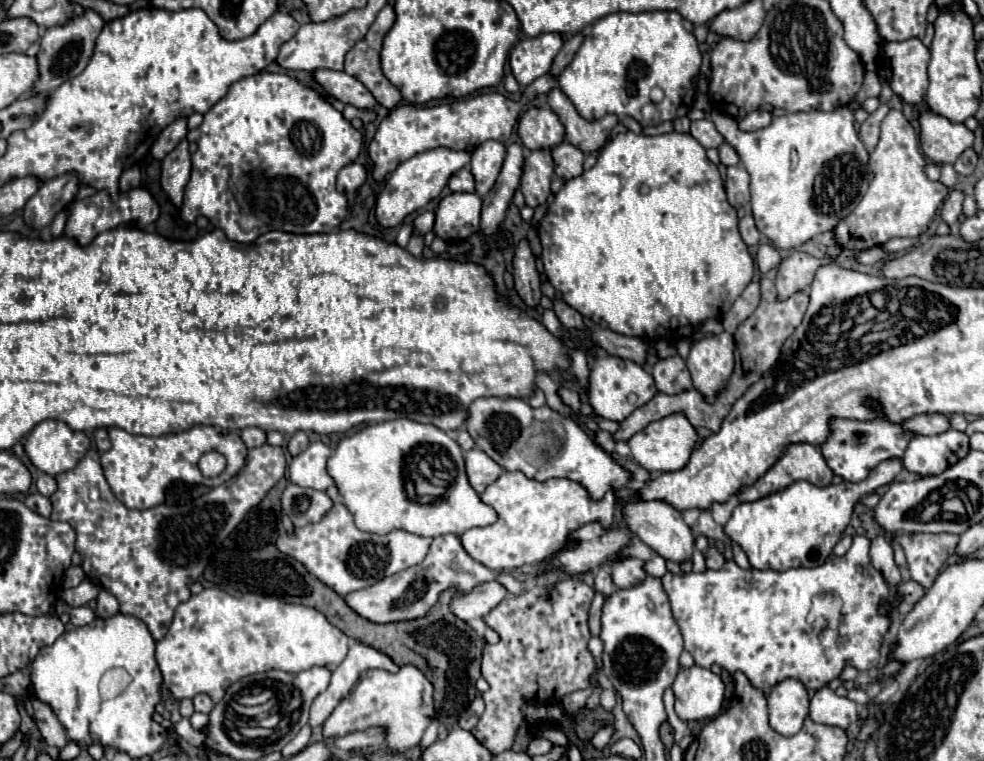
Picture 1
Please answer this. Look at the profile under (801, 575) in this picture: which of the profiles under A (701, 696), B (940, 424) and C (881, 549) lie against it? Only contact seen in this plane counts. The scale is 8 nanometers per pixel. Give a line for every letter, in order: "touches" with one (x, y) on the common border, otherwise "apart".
A: touches (702, 666)
B: apart
C: touches (877, 569)

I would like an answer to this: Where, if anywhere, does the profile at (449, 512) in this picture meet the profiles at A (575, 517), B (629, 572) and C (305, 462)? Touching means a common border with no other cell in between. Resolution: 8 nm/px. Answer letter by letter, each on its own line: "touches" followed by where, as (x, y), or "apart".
A: touches (488, 524)
B: apart
C: touches (327, 469)

